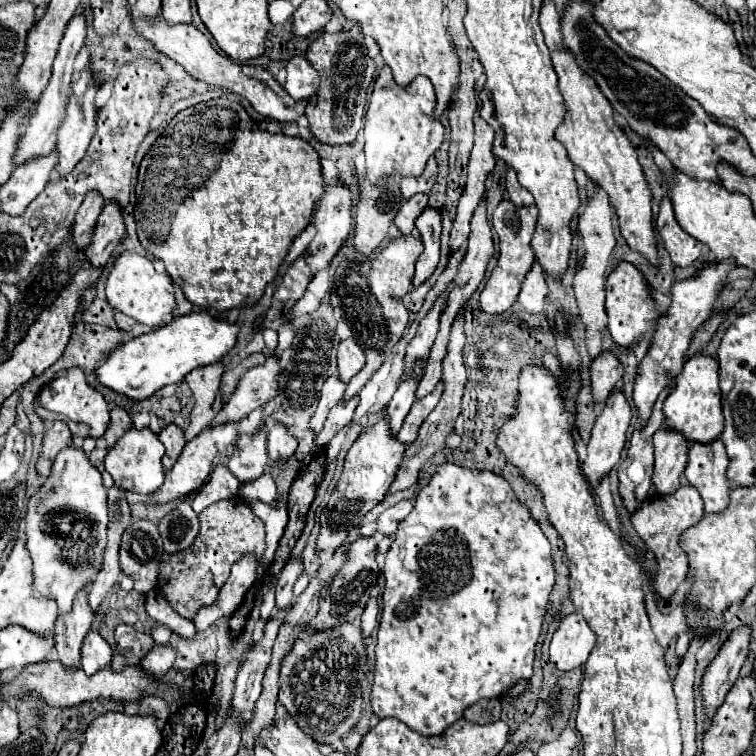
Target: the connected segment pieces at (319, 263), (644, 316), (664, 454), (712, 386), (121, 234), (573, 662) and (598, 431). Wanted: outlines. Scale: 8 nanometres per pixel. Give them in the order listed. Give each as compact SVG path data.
M339 180L333 186L325 186L325 194L319 200L319 212L315 214L313 220L317 234L309 244L311 256L307 258L313 274L317 274L321 268L329 264L329 260L335 256L343 240L349 236L353 224L351 204L353 204L353 192L343 180Z
M619 262L615 266L615 270L607 276L605 310L607 310L607 316L609 316L607 330L609 330L611 338L619 346L629 348L641 336L651 338L653 322L657 318L657 308L655 308L655 302L653 302L653 298L649 294L649 288L647 288L645 278L641 276L641 272L631 262Z
M659 428L653 434L655 448L655 470L653 484L657 494L673 494L681 486L681 476L685 472L689 442L681 434L669 434L669 430Z
M695 354L683 364L683 370L675 380L675 388L663 404L663 414L665 414L667 426L673 430L679 430L689 440L713 442L715 438L721 436L721 430L723 430L721 390L719 390L717 360L713 356Z
M117 200L107 202L99 216L95 234L91 238L91 246L87 248L87 258L91 260L91 264L105 266L113 250L125 240L125 236L127 232L125 232L125 222L123 222L123 212L119 202Z
M579 612L561 618L551 638L551 662L559 670L581 668L595 646L595 634Z
M613 390L609 400L605 402L601 416L597 418L597 422L591 430L591 440L587 444L587 458L583 462L583 472L585 472L585 476L593 488L619 462L621 450L625 446L625 432L629 428L629 422L631 422L631 406L629 406L629 402L621 390Z

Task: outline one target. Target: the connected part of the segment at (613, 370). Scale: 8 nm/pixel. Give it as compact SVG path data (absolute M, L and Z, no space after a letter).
M601 352L591 364L591 384L593 384L593 398L601 402L611 394L615 384L623 376L623 364L613 352Z

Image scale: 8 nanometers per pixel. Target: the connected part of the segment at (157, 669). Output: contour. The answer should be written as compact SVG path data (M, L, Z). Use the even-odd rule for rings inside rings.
M155 644L153 650L149 650L149 654L145 656L145 662L141 662L141 670L151 678L161 680L169 672L173 662L175 662L175 648Z

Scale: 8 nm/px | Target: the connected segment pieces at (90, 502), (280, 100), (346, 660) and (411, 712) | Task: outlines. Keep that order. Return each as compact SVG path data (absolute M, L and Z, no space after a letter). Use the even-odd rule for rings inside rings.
M67 448L57 454L53 472L41 486L41 490L29 500L25 518L27 550L33 560L33 588L41 598L53 598L59 612L69 612L77 594L87 588L101 572L101 558L107 542L107 492L101 482L101 474L87 462L87 456L79 448Z
M157 18L155 22L145 22L145 20L137 20L133 22L135 32L139 32L143 38L147 38L149 42L153 42L153 46L167 54L171 60L175 60L177 64L181 64L193 78L207 82L211 86L221 86L227 88L235 94L241 94L243 98L247 98L253 108L271 120L277 120L281 124L285 122L295 122L299 116L303 116L305 112L305 102L295 102L281 86L279 82L261 66L251 66L251 64L241 64L235 62L231 58L223 58L207 40L207 36L197 30L191 24L177 24L177 26L169 26L163 18Z
M353 622L337 626L337 630L315 630L313 634L301 634L293 644L291 652L281 662L279 676L279 702L293 714L293 720L305 734L309 734L317 744L333 744L345 738L353 726L361 720L363 704L363 682L369 676L369 658L363 632Z
M445 464L439 466L433 478L421 488L421 492L415 498L413 512L401 520L401 526L395 534L395 540L387 552L385 560L385 590L383 590L383 616L379 624L377 634L377 646L375 646L375 674L373 674L373 688L371 688L371 706L373 712L379 718L397 718L405 722L411 730L425 734L425 736L437 736L447 726L463 718L463 712L473 706L481 698L497 698L513 686L519 678L529 678L533 674L533 660L535 660L535 646L541 634L541 624L547 612L549 594L555 584L555 568L551 560L551 546L545 534L541 532L535 518L529 514L529 510L517 502L509 482L505 482L501 476L493 472L481 472L479 476L473 476L467 468L461 468L457 464Z

